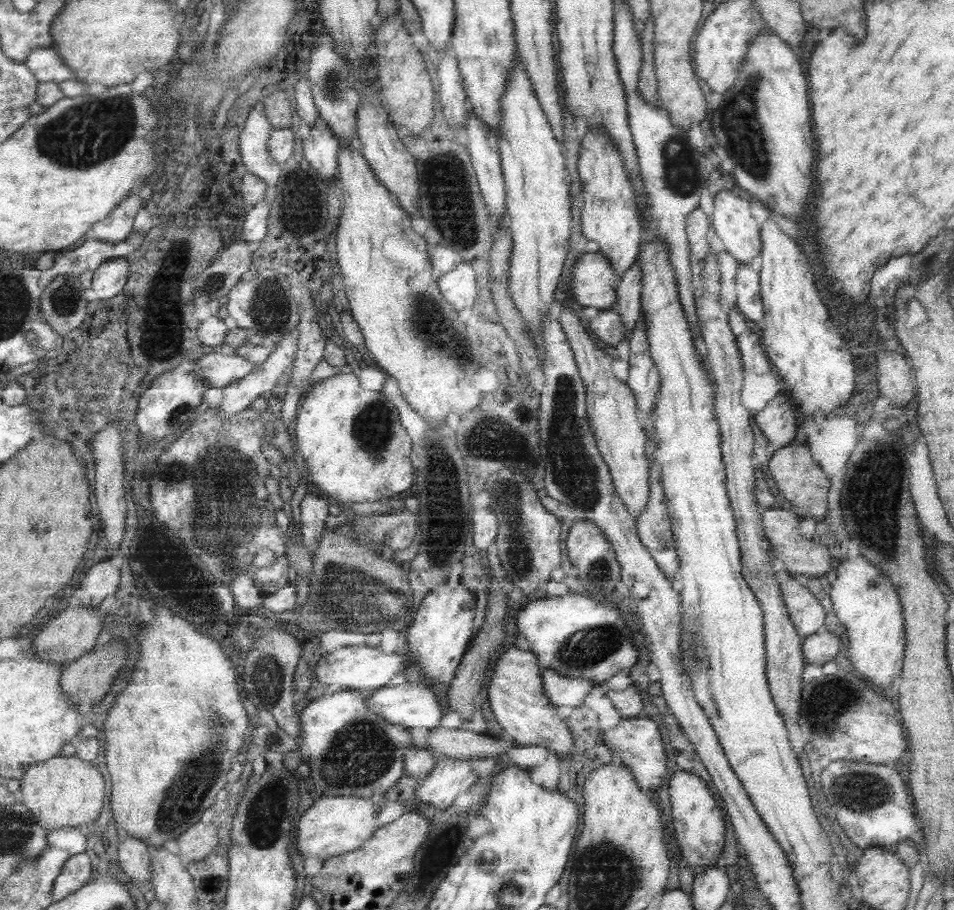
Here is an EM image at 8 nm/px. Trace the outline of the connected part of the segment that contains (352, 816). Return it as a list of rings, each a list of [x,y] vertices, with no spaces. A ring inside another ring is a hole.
[[[326,796],[316,802],[310,807],[307,813],[300,819],[299,832],[297,833],[297,849],[301,852],[304,859],[310,860],[310,858],[319,858],[320,860],[327,861],[335,856],[347,855],[349,852],[358,850],[368,843],[370,839],[380,830],[377,827],[377,819],[380,812],[376,810],[376,804],[372,801],[372,798],[362,797],[346,797],[346,796]]]

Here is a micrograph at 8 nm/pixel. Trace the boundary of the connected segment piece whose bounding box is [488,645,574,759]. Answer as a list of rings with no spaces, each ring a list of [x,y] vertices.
[[[506,645],[495,656],[495,660],[494,666],[490,668],[492,674],[488,680],[488,702],[506,737],[518,747],[542,746],[560,759],[568,756],[574,748],[571,731],[556,715],[556,706],[544,692],[542,670],[538,666],[536,655],[532,651],[518,649],[515,645]]]

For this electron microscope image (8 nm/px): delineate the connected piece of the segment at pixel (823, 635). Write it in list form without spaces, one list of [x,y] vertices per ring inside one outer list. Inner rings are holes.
[[[822,625],[814,634],[802,641],[802,652],[807,664],[823,665],[833,660],[835,654],[842,648],[844,640],[830,632]]]

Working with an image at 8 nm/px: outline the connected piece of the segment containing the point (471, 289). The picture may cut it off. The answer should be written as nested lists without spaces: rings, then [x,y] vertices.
[[[464,261],[455,270],[440,278],[442,294],[458,312],[471,309],[477,298],[478,286],[475,271]]]

